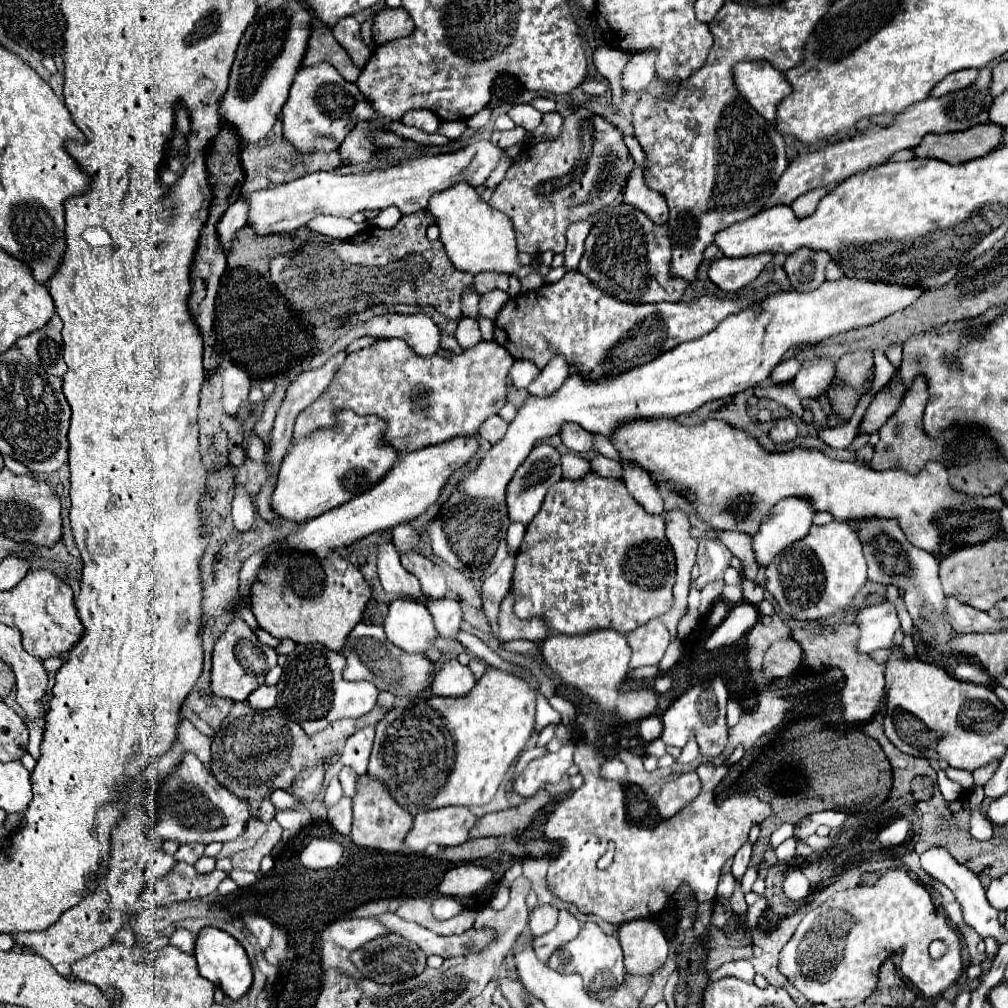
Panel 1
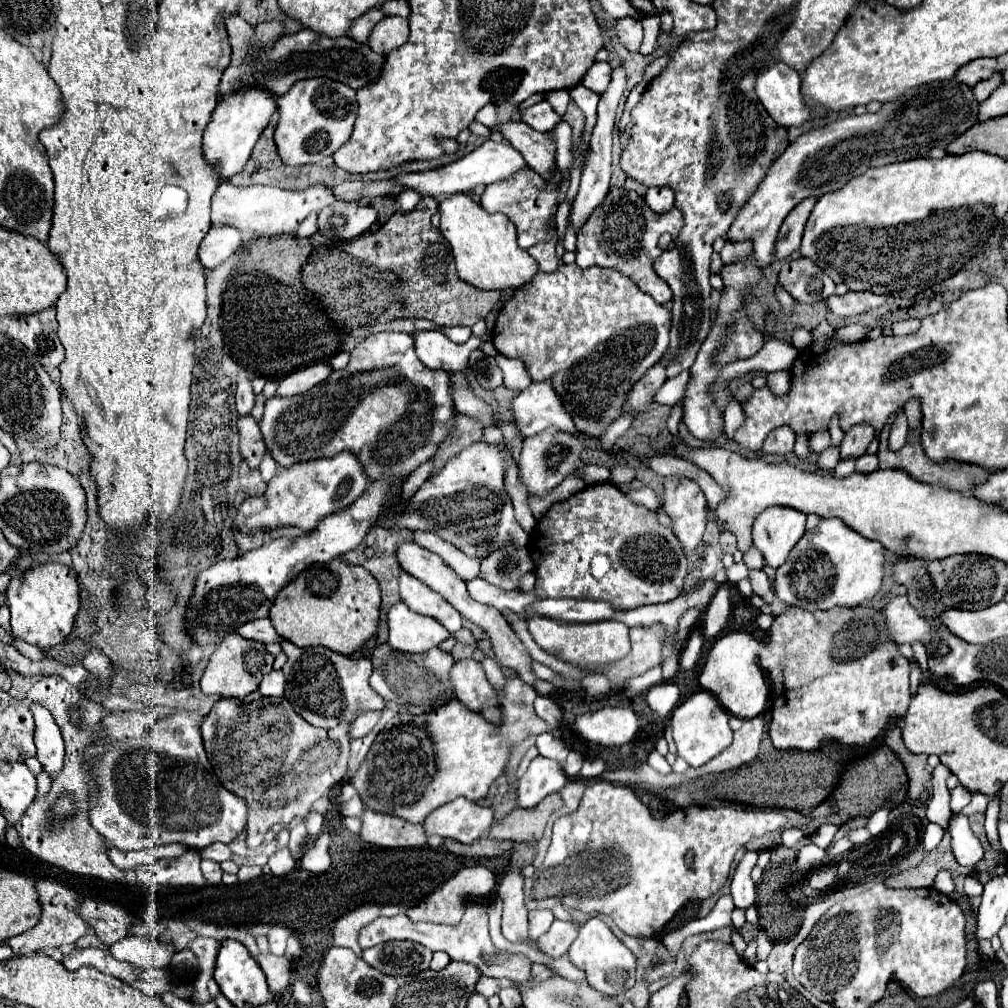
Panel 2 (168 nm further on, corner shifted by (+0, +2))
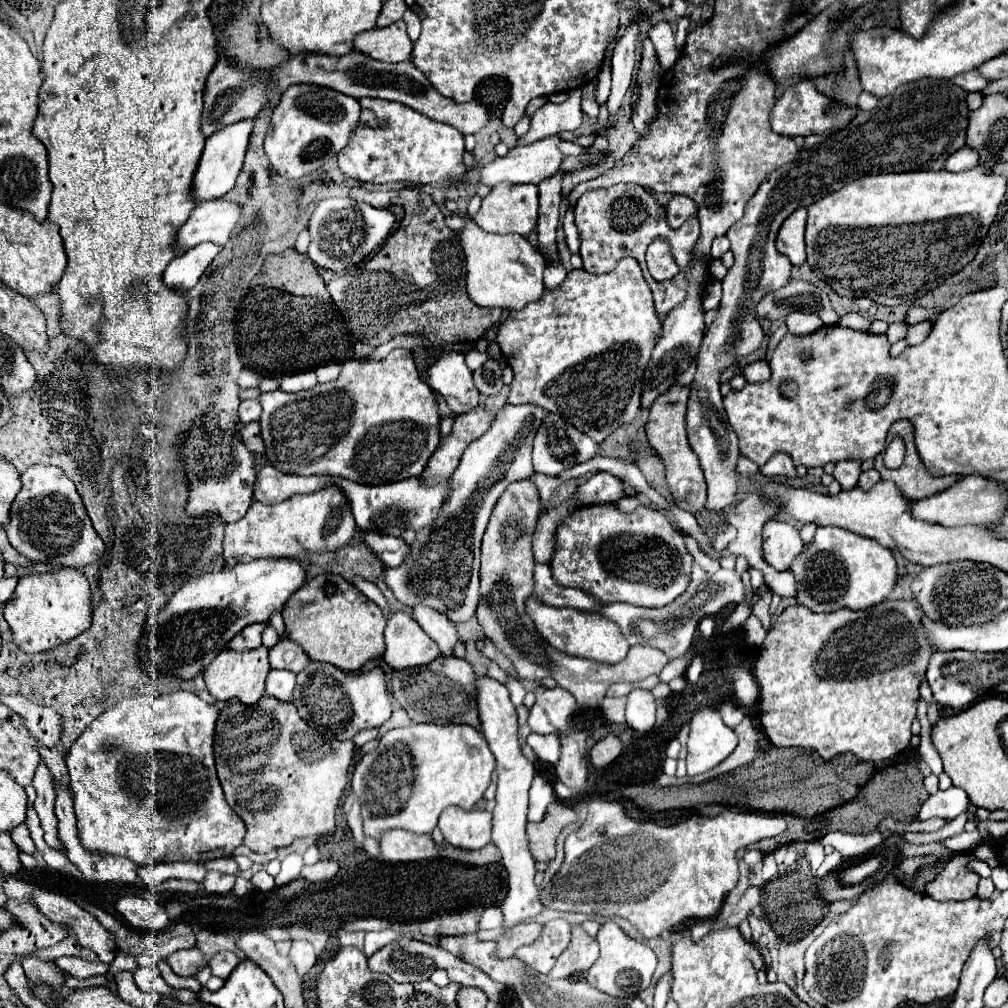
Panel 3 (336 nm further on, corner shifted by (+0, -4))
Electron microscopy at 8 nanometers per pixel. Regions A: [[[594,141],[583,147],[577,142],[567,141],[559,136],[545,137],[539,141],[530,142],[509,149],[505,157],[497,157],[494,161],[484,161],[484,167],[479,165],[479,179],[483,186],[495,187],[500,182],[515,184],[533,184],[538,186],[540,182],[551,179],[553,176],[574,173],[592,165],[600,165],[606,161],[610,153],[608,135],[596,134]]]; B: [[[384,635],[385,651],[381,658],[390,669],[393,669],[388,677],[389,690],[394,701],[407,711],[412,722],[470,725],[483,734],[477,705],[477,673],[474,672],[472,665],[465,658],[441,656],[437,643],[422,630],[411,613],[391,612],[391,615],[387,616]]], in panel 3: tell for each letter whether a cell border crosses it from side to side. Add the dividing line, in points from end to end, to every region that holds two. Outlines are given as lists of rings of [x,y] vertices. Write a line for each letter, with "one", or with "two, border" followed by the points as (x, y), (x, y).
A: one
B: two, border (440, 656), (438, 655), (425, 666), (393, 671)

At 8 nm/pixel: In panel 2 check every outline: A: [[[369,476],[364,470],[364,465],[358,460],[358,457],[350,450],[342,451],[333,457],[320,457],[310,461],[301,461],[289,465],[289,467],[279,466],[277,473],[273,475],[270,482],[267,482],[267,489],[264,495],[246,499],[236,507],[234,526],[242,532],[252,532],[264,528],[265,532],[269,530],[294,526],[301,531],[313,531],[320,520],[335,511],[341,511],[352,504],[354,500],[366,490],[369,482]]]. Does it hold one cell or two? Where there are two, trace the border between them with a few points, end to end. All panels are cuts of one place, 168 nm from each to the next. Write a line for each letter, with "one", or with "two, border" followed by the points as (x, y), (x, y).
A: one

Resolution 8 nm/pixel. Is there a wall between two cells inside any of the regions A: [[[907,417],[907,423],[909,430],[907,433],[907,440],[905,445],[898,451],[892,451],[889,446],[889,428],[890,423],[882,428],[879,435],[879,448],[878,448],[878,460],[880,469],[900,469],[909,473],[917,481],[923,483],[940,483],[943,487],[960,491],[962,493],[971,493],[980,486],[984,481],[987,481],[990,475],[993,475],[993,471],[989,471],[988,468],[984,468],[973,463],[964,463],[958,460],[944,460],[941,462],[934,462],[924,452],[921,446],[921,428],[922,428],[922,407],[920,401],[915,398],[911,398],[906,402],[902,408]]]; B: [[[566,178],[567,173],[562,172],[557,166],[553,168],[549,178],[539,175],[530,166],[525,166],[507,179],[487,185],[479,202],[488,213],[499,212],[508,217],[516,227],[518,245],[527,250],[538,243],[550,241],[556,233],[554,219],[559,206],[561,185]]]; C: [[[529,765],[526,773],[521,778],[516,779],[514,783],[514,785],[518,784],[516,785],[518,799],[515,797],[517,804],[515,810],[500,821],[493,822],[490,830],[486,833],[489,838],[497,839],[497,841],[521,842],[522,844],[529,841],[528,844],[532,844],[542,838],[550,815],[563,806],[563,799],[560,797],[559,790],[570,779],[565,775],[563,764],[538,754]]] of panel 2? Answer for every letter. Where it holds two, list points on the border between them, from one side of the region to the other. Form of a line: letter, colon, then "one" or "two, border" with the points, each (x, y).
A: one
B: one
C: two, border (558, 792), (554, 791), (547, 794), (531, 807), (517, 806)

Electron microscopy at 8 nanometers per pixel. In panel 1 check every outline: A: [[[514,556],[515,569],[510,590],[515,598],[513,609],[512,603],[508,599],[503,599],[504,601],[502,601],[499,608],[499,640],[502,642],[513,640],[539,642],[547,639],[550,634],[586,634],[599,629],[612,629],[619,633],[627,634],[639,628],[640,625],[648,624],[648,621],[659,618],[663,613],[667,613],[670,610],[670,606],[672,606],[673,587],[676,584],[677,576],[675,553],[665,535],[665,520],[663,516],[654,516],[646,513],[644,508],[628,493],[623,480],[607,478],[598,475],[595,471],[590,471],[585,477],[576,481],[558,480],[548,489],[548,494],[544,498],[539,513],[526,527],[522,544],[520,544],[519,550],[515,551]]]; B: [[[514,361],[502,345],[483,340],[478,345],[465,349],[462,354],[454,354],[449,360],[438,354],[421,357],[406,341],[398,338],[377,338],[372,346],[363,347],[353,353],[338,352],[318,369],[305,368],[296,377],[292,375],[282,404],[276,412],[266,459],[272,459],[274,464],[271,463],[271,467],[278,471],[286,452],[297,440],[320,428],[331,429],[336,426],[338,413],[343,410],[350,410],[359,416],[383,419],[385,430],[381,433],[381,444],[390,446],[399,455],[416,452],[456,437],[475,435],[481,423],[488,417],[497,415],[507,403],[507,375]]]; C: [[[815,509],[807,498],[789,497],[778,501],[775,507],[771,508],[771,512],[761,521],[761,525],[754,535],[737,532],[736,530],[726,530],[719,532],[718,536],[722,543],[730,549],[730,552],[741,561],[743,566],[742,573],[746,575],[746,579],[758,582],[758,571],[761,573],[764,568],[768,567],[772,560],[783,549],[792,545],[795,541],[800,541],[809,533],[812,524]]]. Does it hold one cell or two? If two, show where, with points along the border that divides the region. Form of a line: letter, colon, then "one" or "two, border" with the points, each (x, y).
A: two, border (513, 608), (513, 612), (521, 618), (527, 619), (532, 616), (539, 616), (551, 633)
B: two, border (347, 354), (333, 374), (327, 387), (295, 418), (290, 440), (291, 445)
C: two, border (751, 536), (750, 543), (753, 555), (762, 569)

